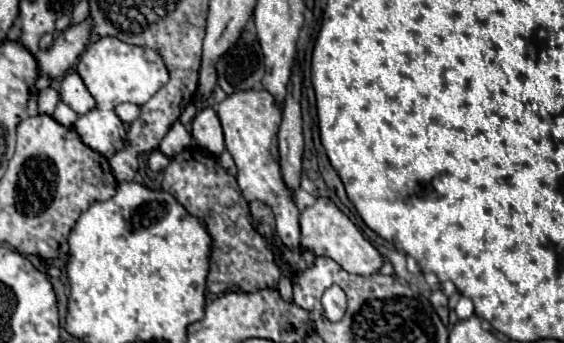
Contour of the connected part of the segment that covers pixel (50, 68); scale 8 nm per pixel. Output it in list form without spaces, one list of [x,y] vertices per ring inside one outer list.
[[[90,19],[62,31],[50,49],[38,51],[34,55],[38,63],[38,73],[50,79],[62,79],[76,65],[80,53],[88,43],[90,33],[92,33]]]

